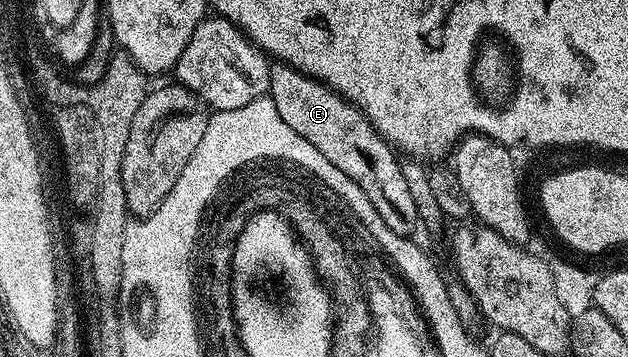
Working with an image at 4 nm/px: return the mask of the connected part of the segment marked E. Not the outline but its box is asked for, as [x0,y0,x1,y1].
[267,62,419,236]

